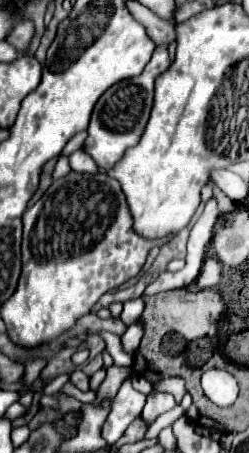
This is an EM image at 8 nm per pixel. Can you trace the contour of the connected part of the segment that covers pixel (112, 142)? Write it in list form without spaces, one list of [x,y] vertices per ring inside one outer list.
[[[159,44],[155,48],[149,64],[145,66],[145,70],[139,76],[113,84],[97,100],[93,114],[91,114],[91,122],[89,122],[89,136],[83,146],[83,150],[97,162],[97,166],[103,166],[105,170],[113,168],[113,164],[117,160],[121,160],[125,150],[139,142],[139,138],[147,126],[151,104],[153,104],[153,82],[169,66],[171,66],[171,60],[169,60],[169,52],[167,52],[167,44]]]

